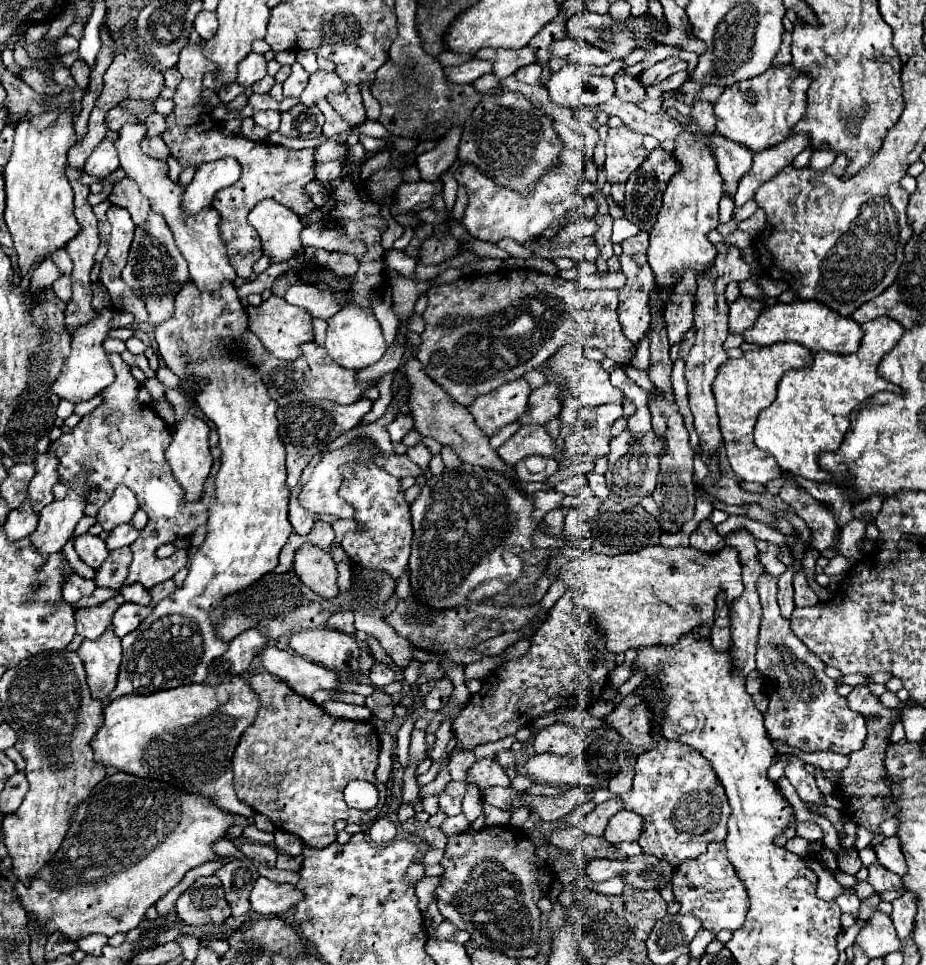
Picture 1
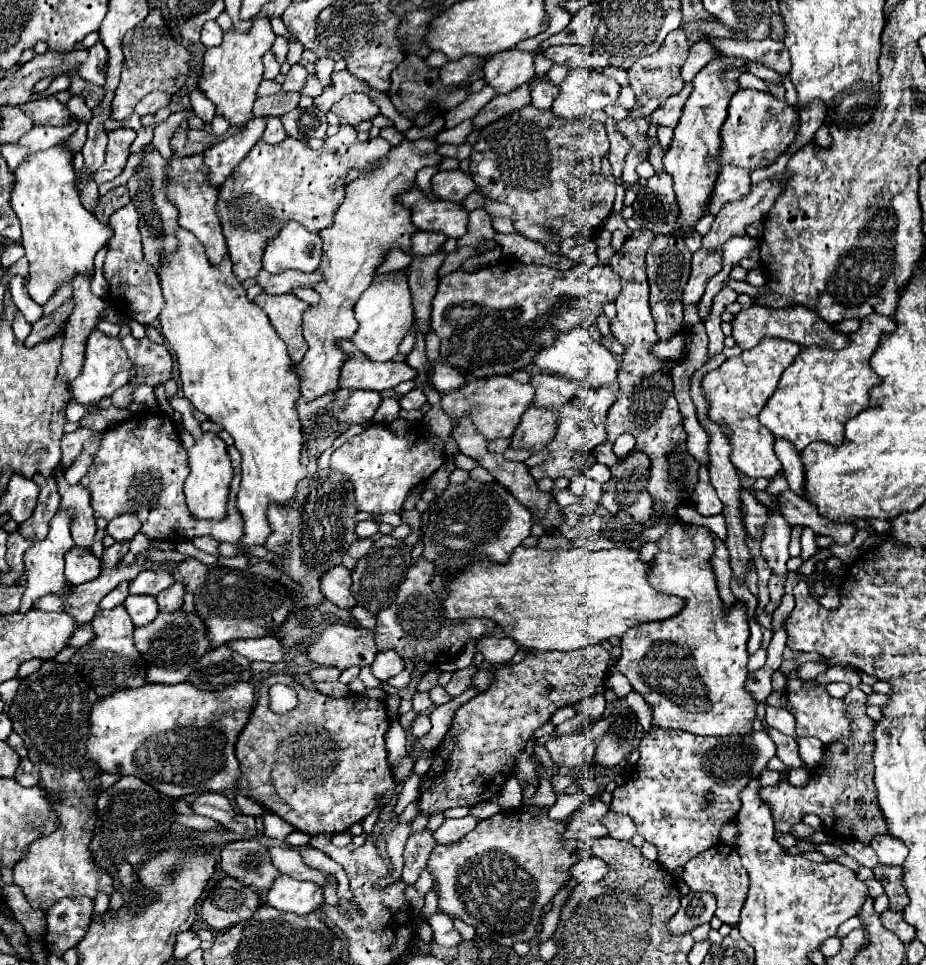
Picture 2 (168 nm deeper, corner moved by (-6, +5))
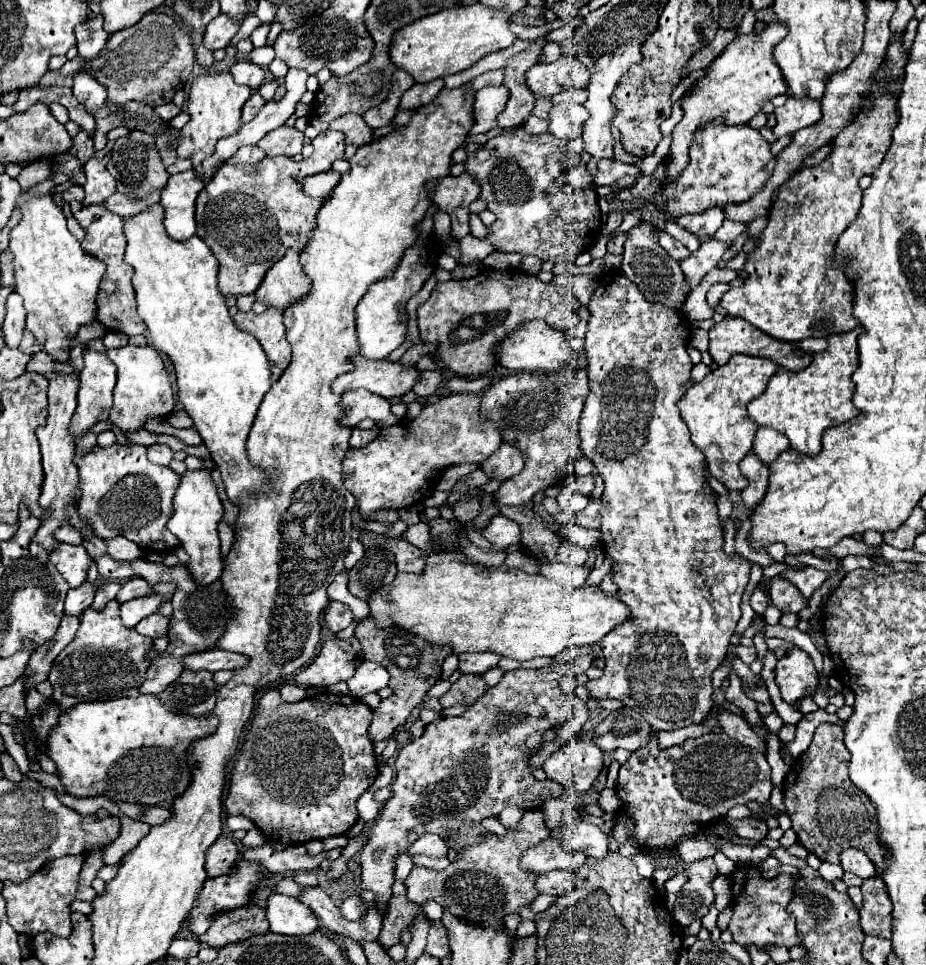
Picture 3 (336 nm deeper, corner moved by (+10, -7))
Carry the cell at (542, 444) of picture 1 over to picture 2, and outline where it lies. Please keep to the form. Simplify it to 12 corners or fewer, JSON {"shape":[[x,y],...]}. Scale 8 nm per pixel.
{"shape":[[506,448],[504,458],[524,462],[528,448]]}

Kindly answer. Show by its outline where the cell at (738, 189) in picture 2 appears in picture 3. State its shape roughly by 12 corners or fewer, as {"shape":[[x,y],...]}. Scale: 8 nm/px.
{"shape":[[722,210],[678,218],[696,238],[712,236],[724,222]]}

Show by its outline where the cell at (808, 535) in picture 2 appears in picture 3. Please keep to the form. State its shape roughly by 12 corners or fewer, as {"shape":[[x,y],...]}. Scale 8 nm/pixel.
{"shape":[[780,576],[770,584],[770,600],[782,614],[800,614],[808,600]]}

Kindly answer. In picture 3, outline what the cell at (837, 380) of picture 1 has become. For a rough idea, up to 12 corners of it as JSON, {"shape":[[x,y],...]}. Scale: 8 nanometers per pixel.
{"shape":[[858,332],[830,334],[800,372],[748,404],[758,426],[818,454],[858,414]]}

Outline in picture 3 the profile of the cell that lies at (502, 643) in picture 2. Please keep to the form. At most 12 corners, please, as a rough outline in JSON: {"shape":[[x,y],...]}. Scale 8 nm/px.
{"shape":[[496,652],[460,654],[462,674],[484,674],[500,662]]}

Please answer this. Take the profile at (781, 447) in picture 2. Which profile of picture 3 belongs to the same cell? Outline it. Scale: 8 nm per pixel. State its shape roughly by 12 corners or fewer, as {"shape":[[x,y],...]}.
{"shape":[[766,426],[758,428],[754,450],[766,466],[790,442]]}

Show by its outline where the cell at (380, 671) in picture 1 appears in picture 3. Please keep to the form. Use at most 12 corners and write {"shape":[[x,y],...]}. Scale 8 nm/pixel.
{"shape":[[362,662],[346,682],[362,698],[388,686],[388,672],[376,662]]}

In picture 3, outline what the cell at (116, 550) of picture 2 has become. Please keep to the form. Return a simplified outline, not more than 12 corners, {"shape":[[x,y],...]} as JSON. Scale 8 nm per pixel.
{"shape":[[90,582],[70,590],[66,614],[84,614],[94,600],[96,588]]}

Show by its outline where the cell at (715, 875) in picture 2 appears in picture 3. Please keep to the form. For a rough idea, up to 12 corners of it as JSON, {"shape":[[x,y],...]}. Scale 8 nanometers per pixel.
{"shape":[[728,876],[712,882],[716,906],[722,912],[732,900]]}

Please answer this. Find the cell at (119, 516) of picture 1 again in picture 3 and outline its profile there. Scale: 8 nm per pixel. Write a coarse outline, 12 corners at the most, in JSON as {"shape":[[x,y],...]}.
{"shape":[[126,538],[106,540],[114,560],[138,560],[142,548]]}

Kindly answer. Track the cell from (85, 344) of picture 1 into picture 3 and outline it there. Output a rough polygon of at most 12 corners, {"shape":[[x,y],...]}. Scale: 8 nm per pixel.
{"shape":[[86,350],[70,436],[84,436],[112,408],[116,366]]}

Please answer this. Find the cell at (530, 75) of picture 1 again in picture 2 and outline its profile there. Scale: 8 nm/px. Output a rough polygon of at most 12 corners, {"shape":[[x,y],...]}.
{"shape":[[546,76],[530,86],[532,104],[550,108],[558,86]]}

